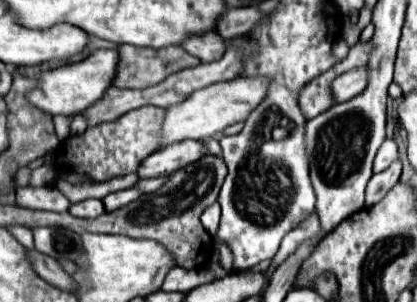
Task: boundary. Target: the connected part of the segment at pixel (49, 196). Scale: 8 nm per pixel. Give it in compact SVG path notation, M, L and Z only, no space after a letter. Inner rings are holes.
M17 187L17 207L39 209L39 211L57 211L63 213L71 207L69 199L55 191L55 187Z

